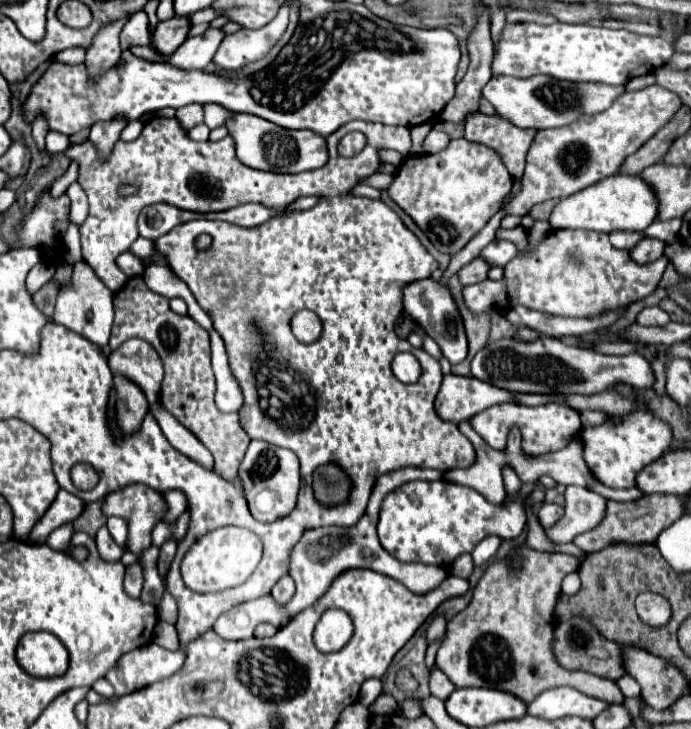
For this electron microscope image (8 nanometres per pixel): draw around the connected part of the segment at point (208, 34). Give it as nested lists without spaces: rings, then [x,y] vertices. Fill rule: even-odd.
[[[208,28],[202,36],[188,38],[170,58],[168,62],[180,70],[206,70],[212,62],[224,32],[218,28]]]

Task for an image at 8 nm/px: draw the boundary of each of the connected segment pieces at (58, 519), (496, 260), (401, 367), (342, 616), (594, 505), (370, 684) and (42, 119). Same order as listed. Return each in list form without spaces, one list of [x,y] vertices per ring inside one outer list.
[[[60,490],[58,496],[56,496],[56,500],[52,502],[52,506],[38,520],[38,524],[32,528],[32,532],[28,536],[30,542],[32,544],[46,544],[48,534],[52,530],[56,530],[58,526],[76,520],[80,516],[82,508],[84,508],[84,502],[78,496],[74,496],[74,494],[66,492],[66,490]]]
[[[498,240],[498,242],[490,242],[490,246],[486,246],[486,250],[482,250],[480,258],[486,258],[486,262],[490,262],[490,266],[506,266],[508,260],[512,260],[516,256],[516,246],[512,242],[506,240]]]
[[[400,353],[392,361],[394,375],[404,383],[415,383],[421,375],[421,366],[410,353]]]
[[[326,610],[316,624],[314,630],[314,644],[322,652],[336,652],[346,646],[352,638],[354,626],[346,612],[342,610]]]
[[[568,486],[564,496],[564,516],[554,526],[550,526],[550,530],[544,528],[544,534],[552,544],[568,544],[574,540],[574,536],[592,530],[602,520],[606,510],[606,500],[592,490]]]
[[[370,678],[362,684],[362,694],[360,694],[360,702],[370,706],[382,692],[382,681],[378,678]]]
[[[36,116],[34,122],[32,122],[32,136],[34,136],[34,140],[36,140],[36,144],[40,148],[44,148],[46,134],[48,134],[48,120],[46,120],[46,116]]]

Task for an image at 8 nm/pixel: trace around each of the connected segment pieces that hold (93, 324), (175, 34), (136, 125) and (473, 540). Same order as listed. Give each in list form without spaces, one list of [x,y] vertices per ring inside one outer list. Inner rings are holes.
[[[80,260],[74,264],[72,284],[58,292],[56,310],[54,310],[52,320],[56,324],[62,324],[68,330],[84,336],[86,340],[94,342],[100,348],[104,348],[108,344],[110,328],[112,328],[112,292],[102,284],[102,280],[94,274],[94,270],[90,270],[90,266],[86,266],[86,262]]]
[[[180,16],[158,22],[152,32],[152,48],[164,58],[168,58],[186,40],[188,28],[190,28],[188,18],[180,18]]]
[[[140,120],[128,122],[128,126],[126,126],[126,130],[122,130],[120,138],[122,138],[122,140],[136,140],[136,138],[140,136],[140,132],[142,132],[142,130],[144,130],[144,124],[142,124]]]
[[[446,480],[408,482],[384,498],[378,536],[386,552],[402,562],[420,562],[446,568],[460,554],[472,552],[472,548],[488,534],[516,538],[522,532],[524,522],[526,512],[518,502],[494,506],[480,492],[468,486],[450,484]]]

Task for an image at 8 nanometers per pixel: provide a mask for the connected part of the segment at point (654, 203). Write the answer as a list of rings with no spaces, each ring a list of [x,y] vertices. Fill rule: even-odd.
[[[614,174],[610,178],[600,180],[586,190],[572,194],[566,200],[560,200],[552,214],[550,226],[558,228],[580,228],[580,230],[594,230],[594,232],[616,232],[616,230],[630,230],[630,232],[644,232],[656,220],[658,214],[658,200],[650,186],[640,176],[622,176]]]

